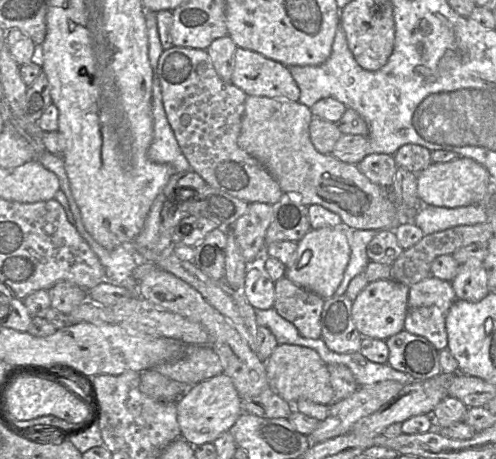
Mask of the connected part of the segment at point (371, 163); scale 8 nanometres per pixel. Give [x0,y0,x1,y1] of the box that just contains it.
[357,153,397,189]

